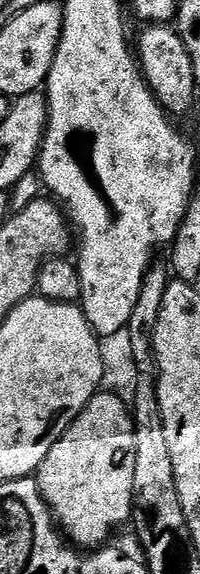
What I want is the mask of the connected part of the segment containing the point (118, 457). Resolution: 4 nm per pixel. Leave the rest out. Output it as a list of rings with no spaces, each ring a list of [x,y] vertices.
[[[100,390],[81,410],[77,419],[61,434],[59,441],[45,454],[37,473],[39,489],[51,507],[55,523],[64,537],[80,550],[98,550],[123,523],[130,521],[135,505],[134,492],[135,426],[128,401],[112,392]]]

